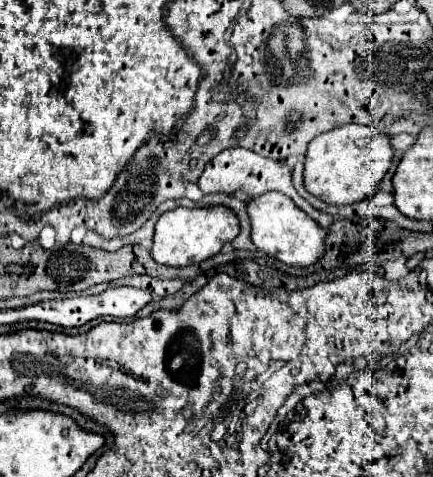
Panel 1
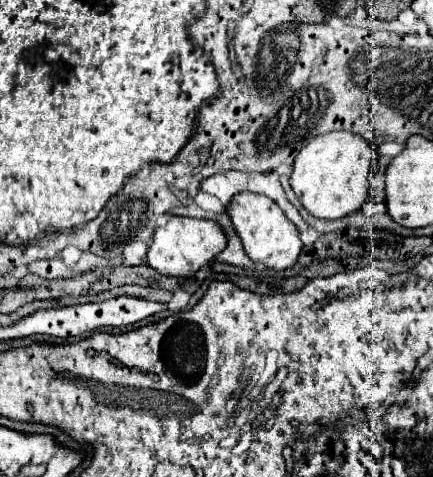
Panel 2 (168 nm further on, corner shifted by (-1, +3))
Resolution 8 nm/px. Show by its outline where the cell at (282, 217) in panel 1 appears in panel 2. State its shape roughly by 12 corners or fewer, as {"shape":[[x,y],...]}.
{"shape":[[244,191],[228,215],[254,263],[288,269],[300,233],[270,197]]}

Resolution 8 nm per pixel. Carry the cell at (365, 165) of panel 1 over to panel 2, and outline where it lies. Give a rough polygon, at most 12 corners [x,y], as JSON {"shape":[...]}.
{"shape":[[362,135],[314,137],[290,185],[320,219],[358,211],[376,147]]}

